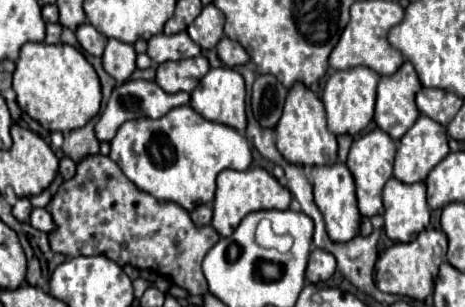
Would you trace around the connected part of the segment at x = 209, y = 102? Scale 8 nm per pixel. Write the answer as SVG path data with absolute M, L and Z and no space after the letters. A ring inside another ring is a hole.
M209 69L197 89L193 89L189 105L207 121L245 131L245 81L235 69Z

